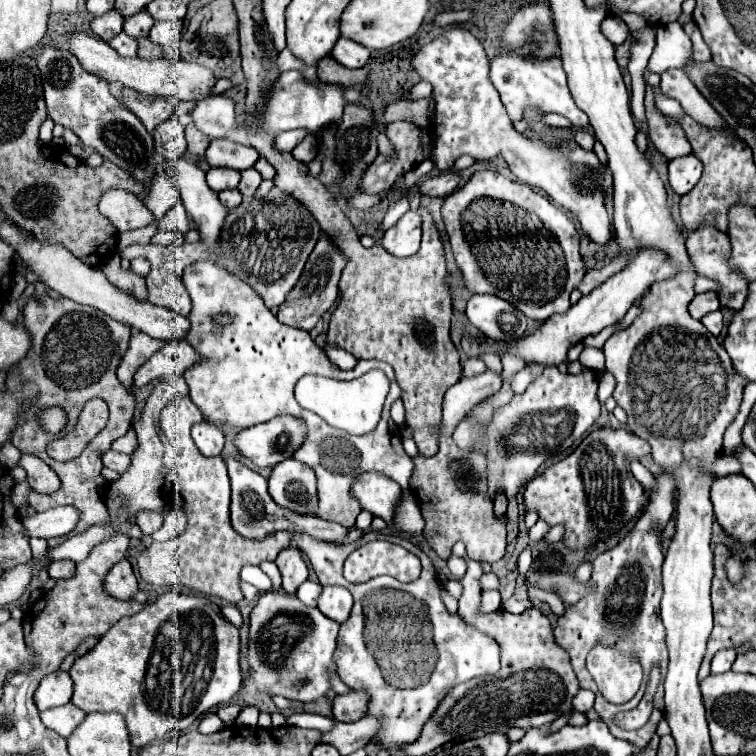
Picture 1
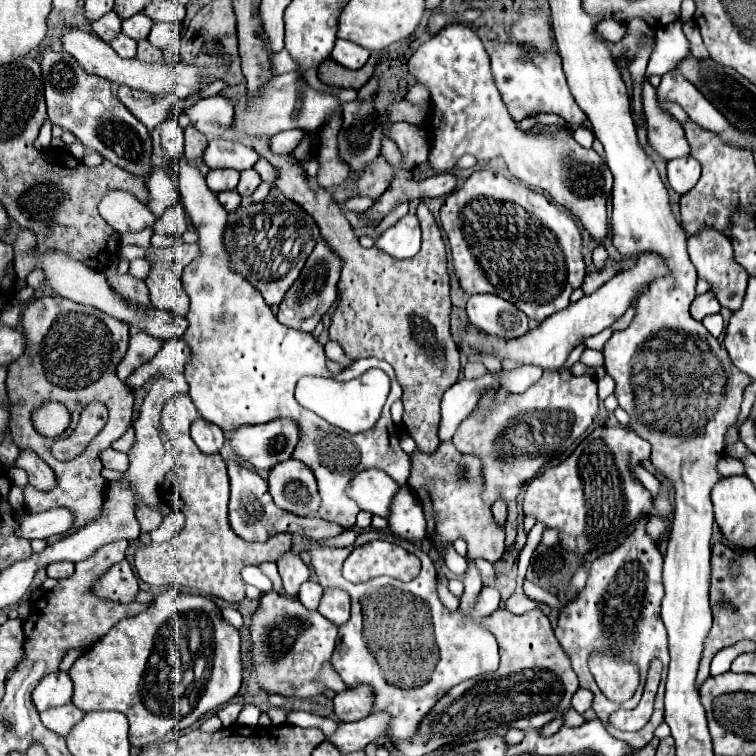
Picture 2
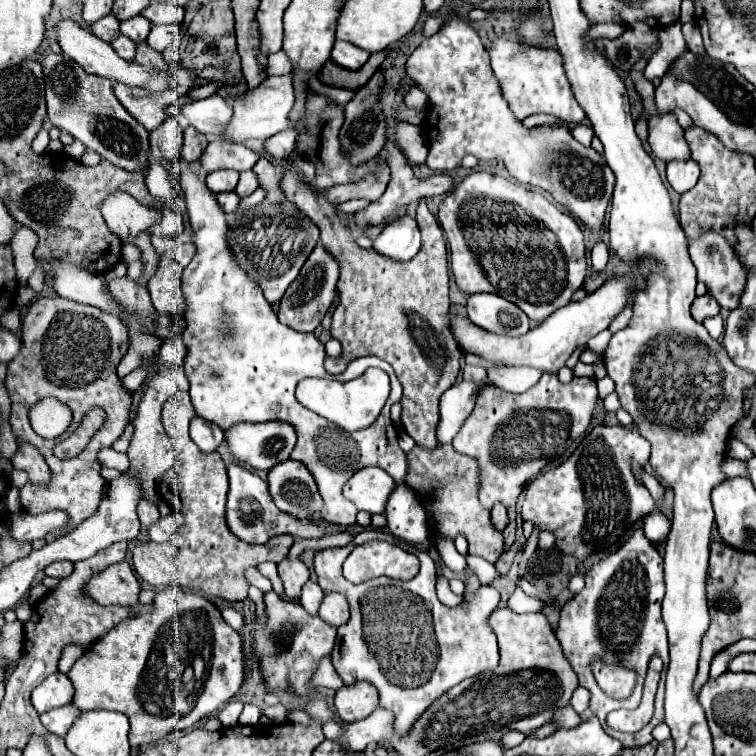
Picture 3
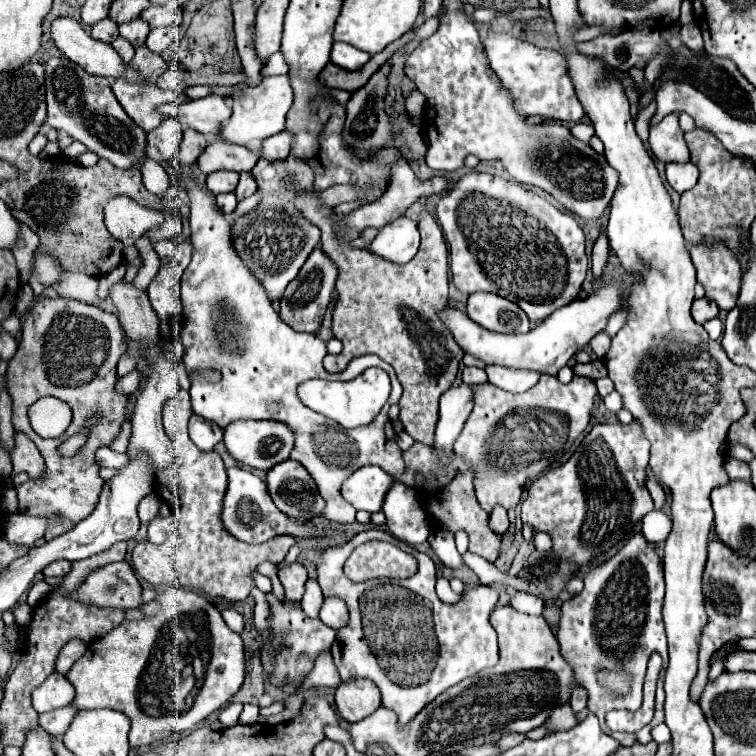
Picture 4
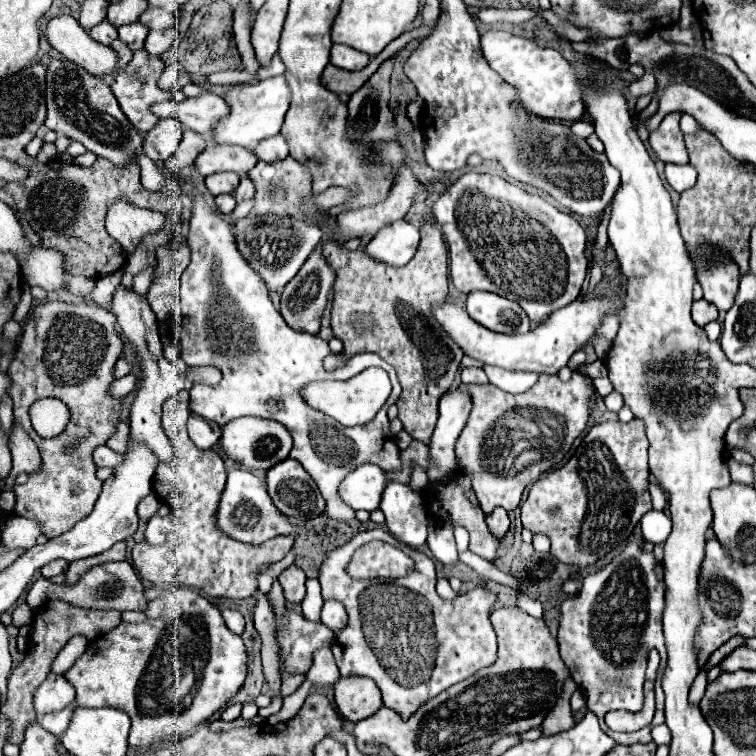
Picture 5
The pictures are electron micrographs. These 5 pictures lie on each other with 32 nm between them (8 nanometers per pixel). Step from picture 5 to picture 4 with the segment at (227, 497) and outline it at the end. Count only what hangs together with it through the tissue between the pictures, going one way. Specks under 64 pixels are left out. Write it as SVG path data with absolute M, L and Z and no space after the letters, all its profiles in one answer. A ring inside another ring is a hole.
M238 466L228 468L228 488L224 494L224 508L222 508L220 520L228 534L248 544L262 544L280 534L290 534L290 536L312 536L314 534L312 528L308 528L306 524L298 524L296 520L288 518L274 506L266 490L266 482L262 482L252 472L244 472Z

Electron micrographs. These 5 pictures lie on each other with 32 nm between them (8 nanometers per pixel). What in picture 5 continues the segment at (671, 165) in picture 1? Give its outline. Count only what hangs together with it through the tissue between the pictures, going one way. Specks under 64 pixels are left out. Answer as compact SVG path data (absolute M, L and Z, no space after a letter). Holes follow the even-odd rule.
M666 164L666 180L676 192L684 192L696 184L696 170L690 164Z

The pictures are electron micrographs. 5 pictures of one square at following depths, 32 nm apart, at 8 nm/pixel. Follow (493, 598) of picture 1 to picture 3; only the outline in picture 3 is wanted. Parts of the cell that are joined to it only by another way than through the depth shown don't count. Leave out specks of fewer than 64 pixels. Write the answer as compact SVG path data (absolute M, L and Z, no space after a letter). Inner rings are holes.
M372 528L354 536L348 546L326 548L316 552L314 568L318 584L324 592L340 592L350 604L350 620L337 629L331 653L332 664L344 684L358 680L372 682L380 692L380 706L396 714L396 732L406 734L416 718L448 688L472 678L484 670L498 666L496 634L488 624L488 616L496 610L500 594L494 586L480 586L456 608L442 606L436 596L436 568L426 552L416 550L420 560L420 580L400 582L384 578L372 584L352 584L342 576L342 564L350 550L368 540L386 540L404 550L416 550L412 544L392 534Z

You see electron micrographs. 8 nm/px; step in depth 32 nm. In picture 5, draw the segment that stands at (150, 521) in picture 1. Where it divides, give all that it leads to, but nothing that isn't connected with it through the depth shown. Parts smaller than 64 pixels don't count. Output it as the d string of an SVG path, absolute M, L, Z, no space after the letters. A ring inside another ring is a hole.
M150 492L148 496L144 496L140 500L140 504L138 504L138 516L142 520L150 520L156 514L158 508L160 508L160 500L158 500L158 496L154 492Z

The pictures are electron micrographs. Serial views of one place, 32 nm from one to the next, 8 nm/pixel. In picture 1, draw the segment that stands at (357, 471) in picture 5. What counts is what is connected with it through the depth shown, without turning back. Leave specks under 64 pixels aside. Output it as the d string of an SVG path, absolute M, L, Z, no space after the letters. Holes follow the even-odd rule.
M364 472L352 484L352 496L360 502L362 510L380 516L392 526L394 508L398 504L402 488L388 476L378 472Z

